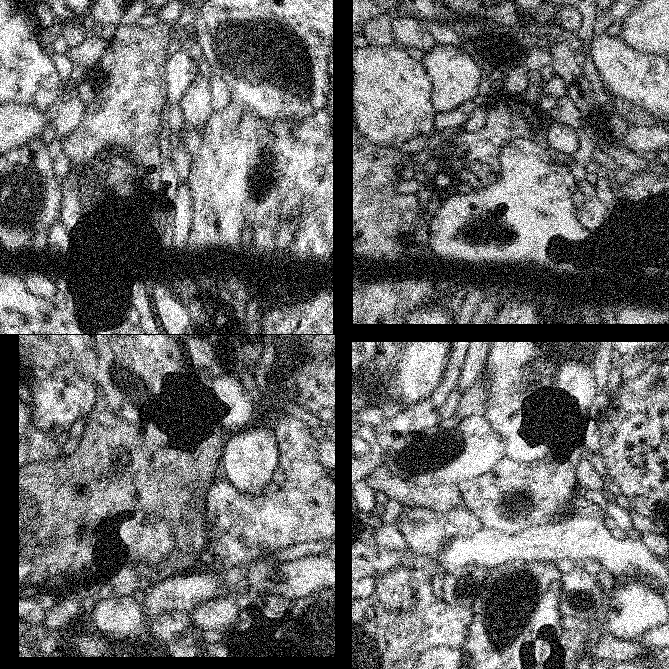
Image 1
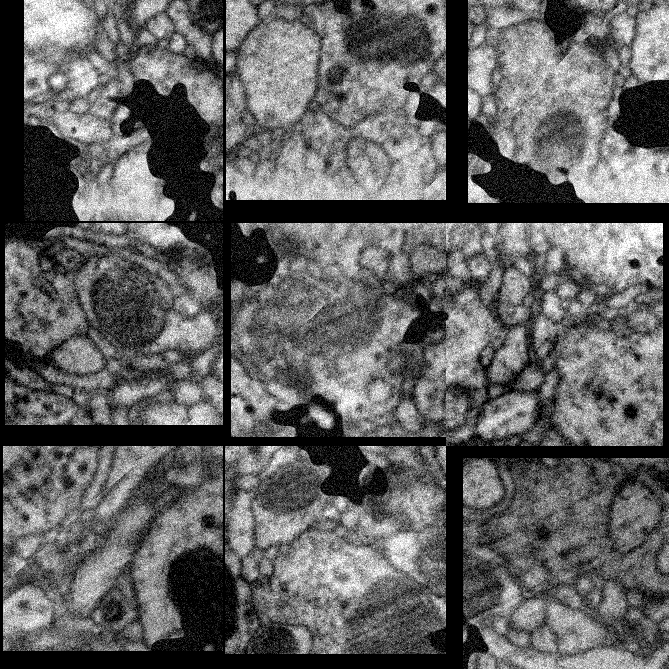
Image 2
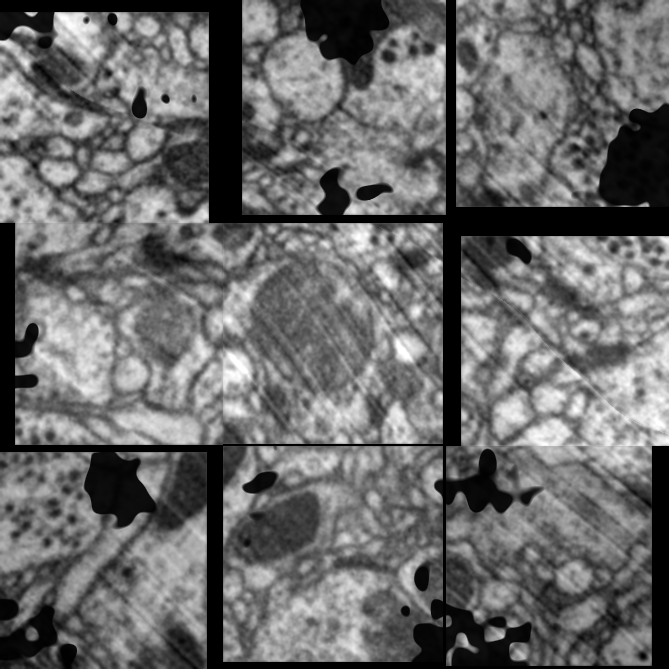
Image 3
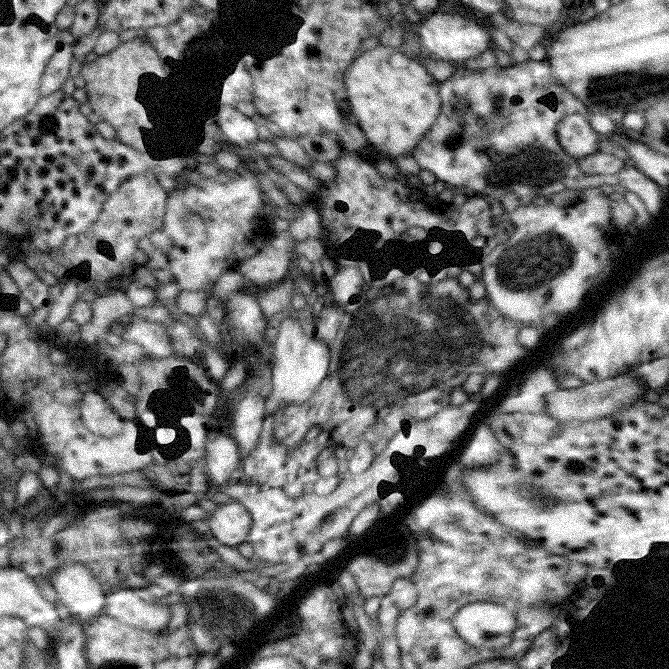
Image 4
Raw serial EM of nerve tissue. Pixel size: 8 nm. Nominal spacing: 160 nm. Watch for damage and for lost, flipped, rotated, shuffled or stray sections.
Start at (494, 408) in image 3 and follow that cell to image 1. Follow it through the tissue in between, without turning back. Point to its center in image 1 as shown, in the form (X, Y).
(173, 316)

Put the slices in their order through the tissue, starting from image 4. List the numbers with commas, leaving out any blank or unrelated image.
4, 3, 2, 1

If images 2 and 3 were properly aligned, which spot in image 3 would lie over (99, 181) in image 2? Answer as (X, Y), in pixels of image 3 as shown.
(110, 197)

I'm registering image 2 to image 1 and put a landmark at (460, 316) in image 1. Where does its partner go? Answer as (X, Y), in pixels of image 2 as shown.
(235, 364)

